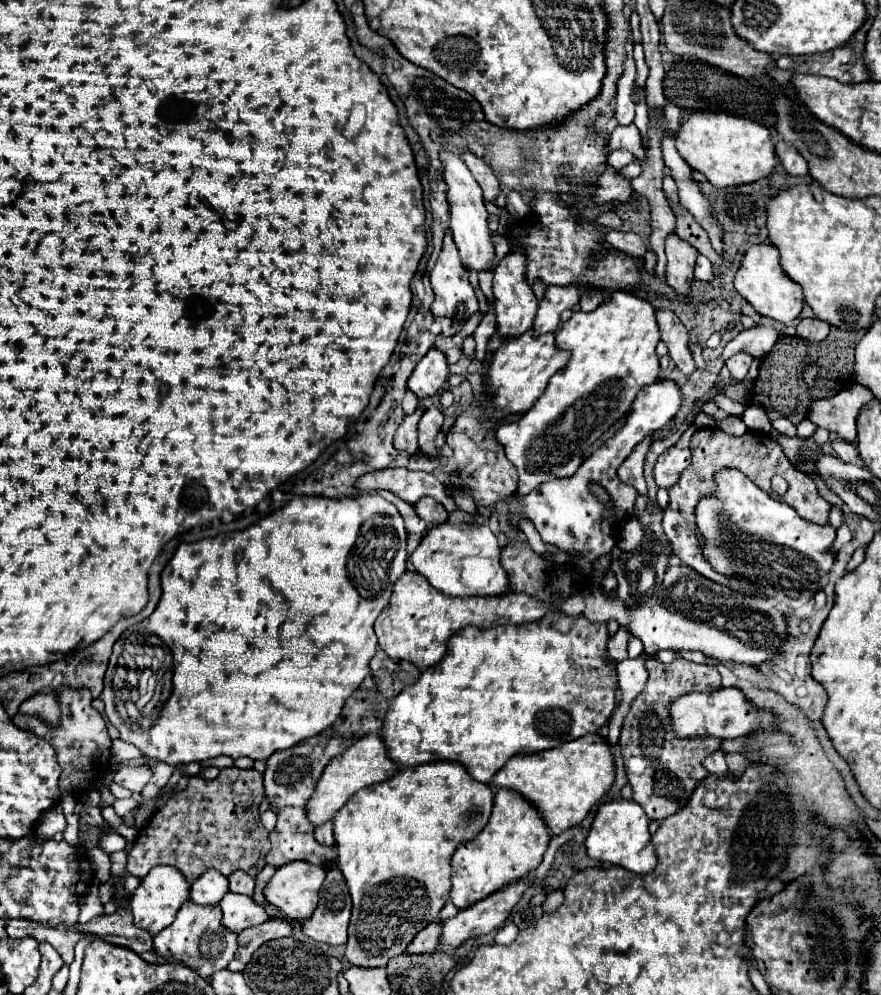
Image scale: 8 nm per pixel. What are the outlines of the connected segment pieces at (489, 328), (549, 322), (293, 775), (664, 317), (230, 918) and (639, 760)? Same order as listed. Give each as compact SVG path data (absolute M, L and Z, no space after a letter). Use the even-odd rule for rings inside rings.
M492 309L482 317L482 321L480 321L480 325L476 327L476 331L474 331L474 341L476 341L476 353L474 353L474 357L478 359L478 361L482 361L484 359L484 349L486 349L486 343L488 343L488 339L490 339L490 335L494 335L494 323L492 323Z
M570 285L570 287L550 287L544 293L544 299L540 301L532 331L534 335L544 335L544 333L554 333L560 323L560 315L566 309L574 309L578 305L578 295L580 287Z
M318 735L318 737L302 741L296 749L298 749L298 755L294 755L294 747L292 747L292 749L274 753L266 761L268 763L268 769L264 773L266 799L270 801L272 809L278 815L276 829L270 833L272 849L266 855L266 863L274 863L280 867L290 861L308 861L308 863L326 867L330 861L336 859L336 847L320 845L314 839L314 827L306 821L306 801L310 799L310 795L316 787L316 781L320 779L328 761L334 759L342 751L342 739Z
M660 309L656 313L658 317L658 329L660 329L660 339L666 343L668 347L668 355L674 361L674 365L684 373L690 375L696 365L692 359L692 353L688 349L688 331L686 327L680 323L680 319L666 309Z
M226 893L220 901L220 909L222 925L234 933L240 933L246 927L254 927L268 921L264 907L260 907L258 903L254 903L254 899L248 899L246 895Z
M654 657L646 661L648 681L644 691L630 703L630 711L622 721L620 733L620 749L624 757L624 767L628 781L632 785L632 799L642 805L648 819L664 821L674 815L688 803L690 795L698 787L696 783L704 781L708 771L704 769L704 759L718 751L720 741L712 737L696 737L696 739L676 739L670 719L668 719L668 703L674 697L686 695L690 691L712 693L720 689L720 673L716 667L698 665L686 659L674 659L672 671L668 671L668 663L660 663Z

